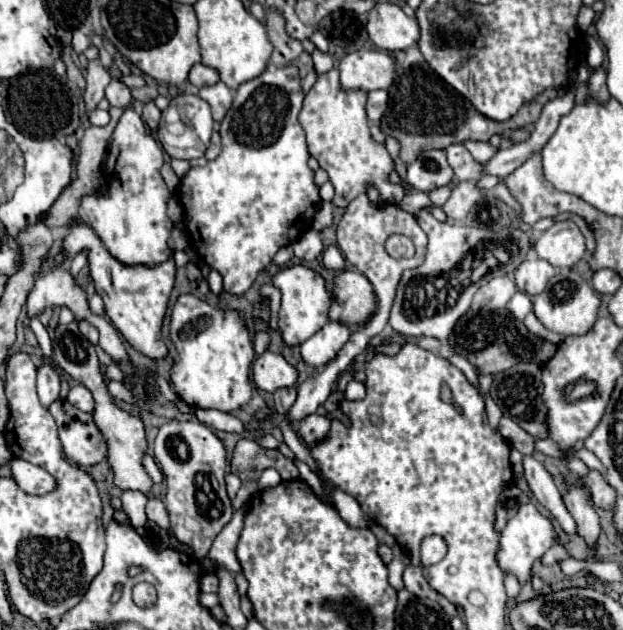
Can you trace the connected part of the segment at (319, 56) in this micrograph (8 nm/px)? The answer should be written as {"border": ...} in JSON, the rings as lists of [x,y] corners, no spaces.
{"border":[[[315,49],[315,51],[311,53],[311,57],[313,57],[315,69],[317,69],[317,73],[319,73],[319,75],[321,75],[321,73],[327,73],[327,71],[333,67],[333,61],[331,61],[331,57],[329,57],[327,53],[319,51],[319,49]]]}

